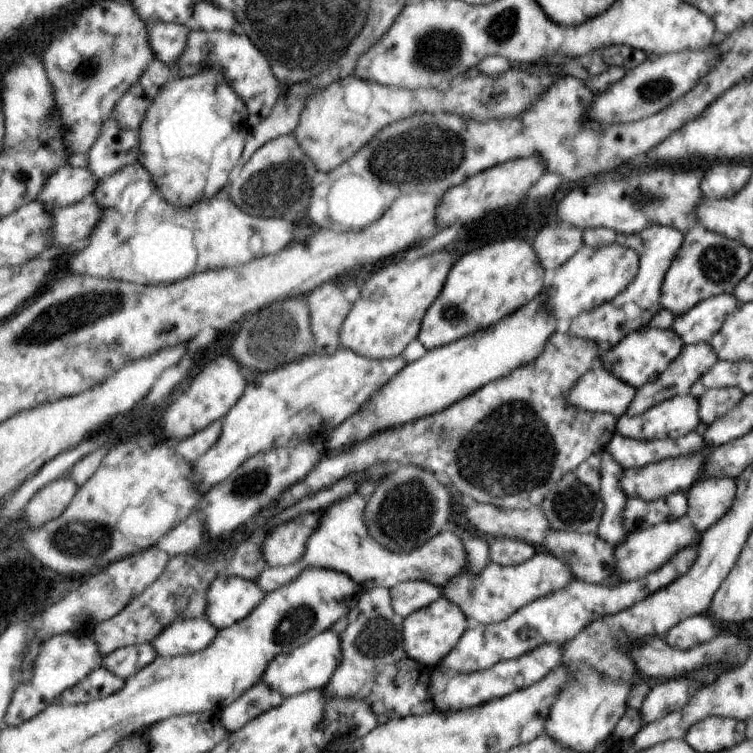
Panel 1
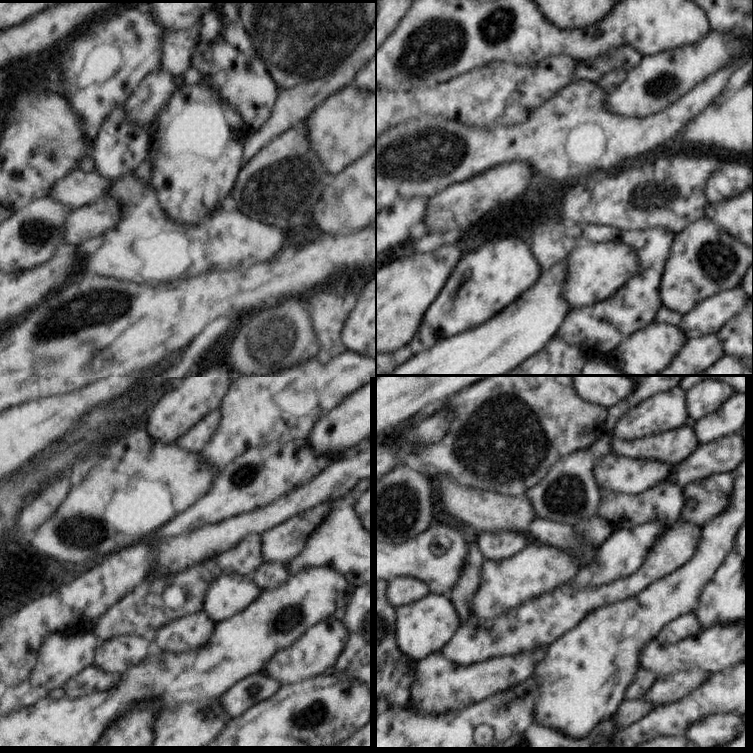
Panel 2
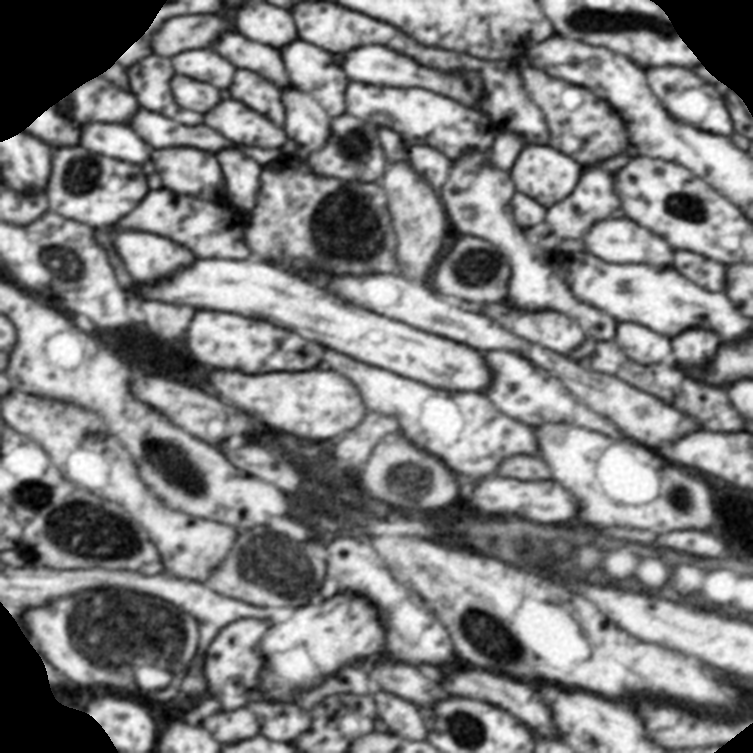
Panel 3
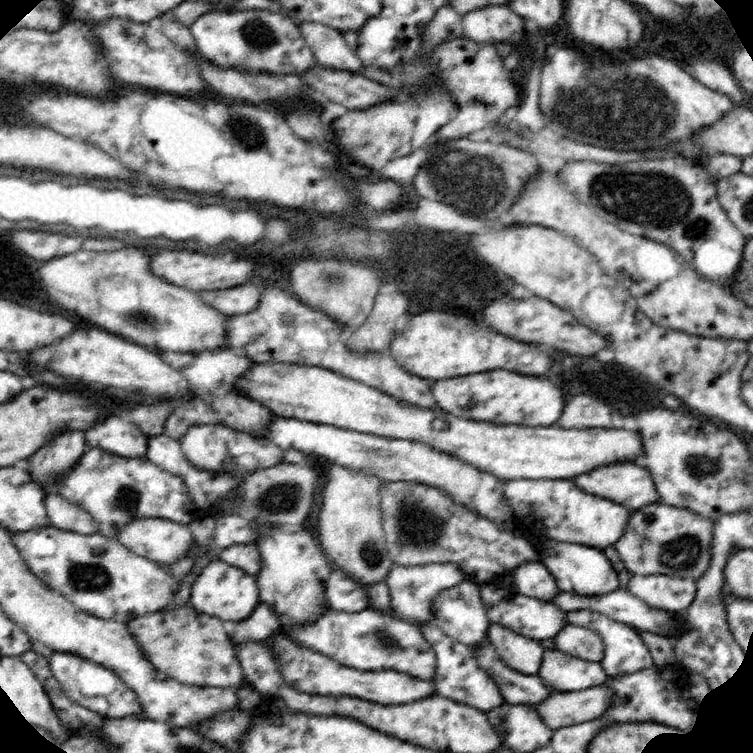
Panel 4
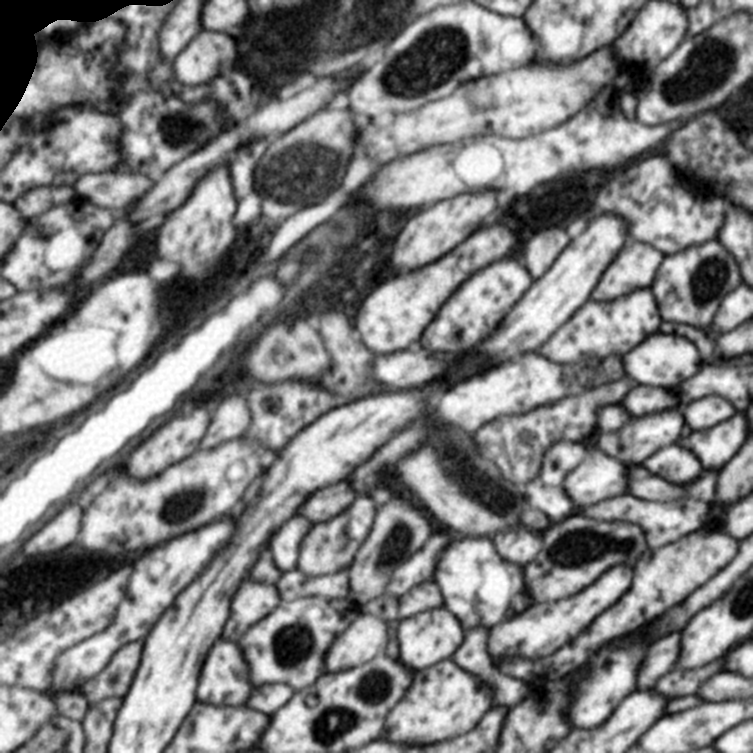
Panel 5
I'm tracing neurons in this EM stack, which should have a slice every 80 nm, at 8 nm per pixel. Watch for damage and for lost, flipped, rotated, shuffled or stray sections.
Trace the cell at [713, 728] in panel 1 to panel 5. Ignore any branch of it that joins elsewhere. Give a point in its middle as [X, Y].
[752, 737]

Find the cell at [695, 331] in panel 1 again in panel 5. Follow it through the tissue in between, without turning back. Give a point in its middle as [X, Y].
[742, 304]

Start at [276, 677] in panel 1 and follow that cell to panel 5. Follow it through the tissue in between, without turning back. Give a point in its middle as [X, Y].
[369, 636]

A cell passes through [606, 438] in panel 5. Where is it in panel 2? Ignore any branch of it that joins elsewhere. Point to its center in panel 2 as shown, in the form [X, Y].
[666, 411]

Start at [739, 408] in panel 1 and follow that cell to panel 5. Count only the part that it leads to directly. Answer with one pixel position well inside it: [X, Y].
[714, 448]

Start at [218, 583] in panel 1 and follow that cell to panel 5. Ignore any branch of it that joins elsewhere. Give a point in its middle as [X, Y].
[255, 601]

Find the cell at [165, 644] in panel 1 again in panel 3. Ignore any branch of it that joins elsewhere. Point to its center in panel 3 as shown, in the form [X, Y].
[693, 345]

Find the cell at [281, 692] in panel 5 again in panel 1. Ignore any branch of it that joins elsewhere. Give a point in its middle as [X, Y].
[261, 699]

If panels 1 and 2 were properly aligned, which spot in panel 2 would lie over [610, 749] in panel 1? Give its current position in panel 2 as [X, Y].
[602, 742]

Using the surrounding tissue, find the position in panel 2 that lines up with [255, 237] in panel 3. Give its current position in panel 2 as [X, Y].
[559, 363]

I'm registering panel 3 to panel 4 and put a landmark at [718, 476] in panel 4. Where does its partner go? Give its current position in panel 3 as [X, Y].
[45, 247]

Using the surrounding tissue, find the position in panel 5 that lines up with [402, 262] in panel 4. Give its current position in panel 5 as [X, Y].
[310, 280]

